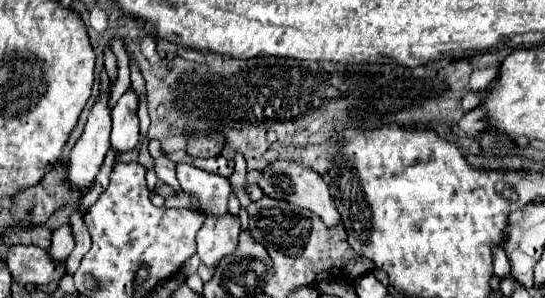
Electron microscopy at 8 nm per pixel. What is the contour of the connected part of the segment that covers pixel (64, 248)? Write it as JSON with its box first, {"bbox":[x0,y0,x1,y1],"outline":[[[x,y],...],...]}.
{"bbox":[48,226,74,264],"outline":[[[60,226],[58,230],[54,230],[52,244],[48,250],[52,260],[56,260],[56,264],[64,262],[68,258],[68,254],[72,252],[72,248],[74,248],[74,236],[72,236],[70,226]]]}

